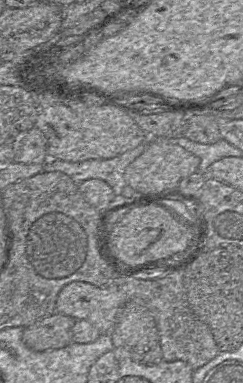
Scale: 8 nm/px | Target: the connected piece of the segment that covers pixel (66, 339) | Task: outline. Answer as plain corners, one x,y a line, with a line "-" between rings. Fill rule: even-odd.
54,313
24,328
23,342
33,351
60,349
72,342
72,329
76,319

